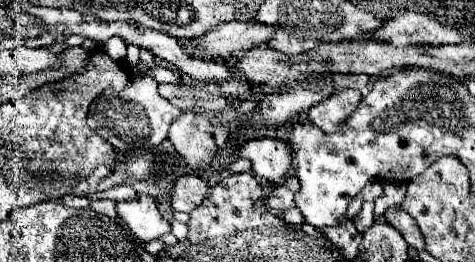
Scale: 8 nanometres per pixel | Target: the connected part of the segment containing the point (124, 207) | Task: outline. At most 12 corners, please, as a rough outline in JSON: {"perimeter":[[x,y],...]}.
{"perimeter":[[154,198],[118,202],[116,212],[142,242],[170,232]]}

